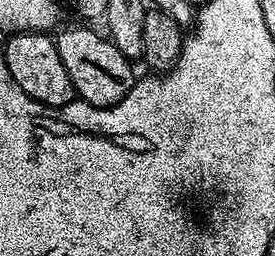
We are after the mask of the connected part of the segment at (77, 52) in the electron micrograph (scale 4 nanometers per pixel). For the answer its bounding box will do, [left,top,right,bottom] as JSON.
[56,28,136,108]

